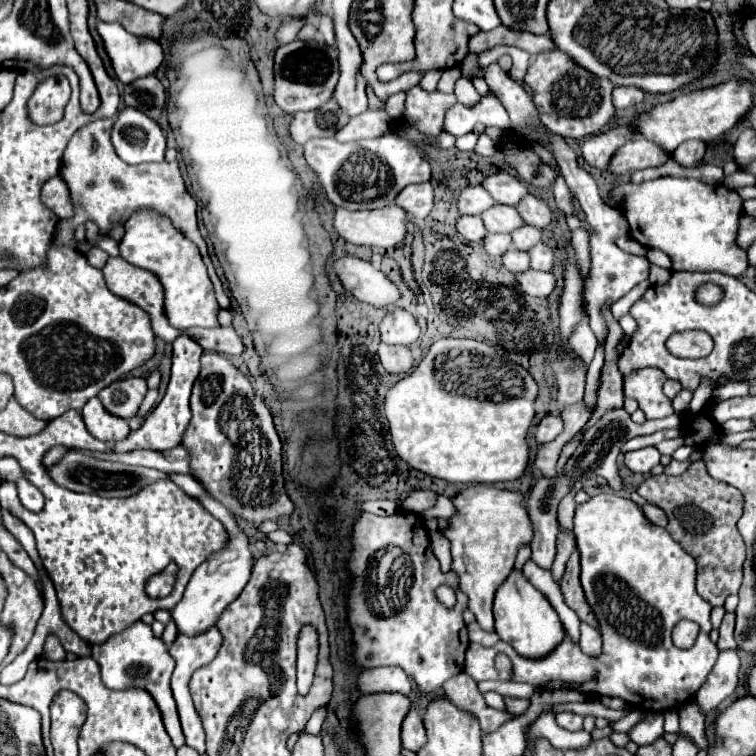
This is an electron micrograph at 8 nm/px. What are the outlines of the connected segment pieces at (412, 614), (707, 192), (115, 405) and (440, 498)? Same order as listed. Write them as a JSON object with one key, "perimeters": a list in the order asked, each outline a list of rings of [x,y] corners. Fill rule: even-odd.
{"perimeters":[[[[400,510],[400,512],[396,512],[394,516],[382,518],[382,516],[374,516],[374,514],[364,512],[364,514],[358,518],[358,522],[354,524],[354,552],[352,552],[352,556],[350,556],[350,572],[354,574],[354,584],[352,584],[350,598],[348,598],[348,620],[350,620],[350,626],[352,626],[352,630],[354,630],[354,642],[356,642],[354,658],[356,658],[356,662],[358,662],[362,668],[400,666],[400,668],[404,668],[404,672],[416,682],[416,686],[420,688],[422,694],[434,694],[434,692],[438,692],[448,678],[452,678],[454,674],[462,672],[462,668],[464,668],[464,654],[466,654],[466,650],[468,650],[466,624],[464,624],[464,620],[462,620],[462,612],[464,612],[466,606],[468,606],[468,598],[466,598],[462,592],[458,592],[458,602],[454,604],[454,608],[446,608],[444,604],[438,602],[438,598],[436,598],[436,594],[434,594],[436,588],[438,588],[440,584],[444,584],[444,582],[456,582],[458,578],[456,578],[452,572],[448,572],[448,574],[442,574],[442,572],[440,572],[440,564],[438,564],[436,556],[432,554],[430,538],[428,538],[428,534],[426,534],[426,530],[424,530],[424,524],[422,524],[422,518],[420,518],[418,514]],[[374,570],[382,570],[384,574],[382,574],[382,576],[374,576]]],[[[658,178],[642,184],[622,184],[610,192],[616,198],[622,198],[622,214],[630,224],[630,236],[646,248],[658,248],[670,256],[674,262],[674,272],[690,270],[690,272],[722,272],[728,276],[740,276],[748,268],[748,254],[744,248],[736,244],[738,236],[738,220],[742,216],[742,198],[726,188],[724,184],[704,184],[696,178]]],[[[128,376],[124,380],[118,380],[110,386],[106,386],[104,390],[100,390],[98,398],[110,414],[128,420],[138,412],[138,406],[142,404],[146,390],[148,388],[146,388],[144,378]]],[[[436,494],[436,504],[434,504],[432,508],[424,510],[420,516],[422,516],[424,520],[428,520],[428,518],[450,518],[450,516],[454,516],[454,514],[456,514],[456,510],[454,510],[450,498],[444,496],[444,494]]]]}

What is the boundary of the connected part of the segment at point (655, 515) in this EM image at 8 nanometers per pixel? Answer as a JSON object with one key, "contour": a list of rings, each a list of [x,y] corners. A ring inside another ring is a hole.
{"contour":[[[646,503],[642,506],[642,511],[645,516],[648,516],[648,518],[652,520],[653,524],[664,528],[668,525],[668,517],[665,512],[657,506]]]}

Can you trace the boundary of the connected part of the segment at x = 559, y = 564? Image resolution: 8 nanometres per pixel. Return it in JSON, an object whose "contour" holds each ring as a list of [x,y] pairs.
{"contour":[[[560,526],[558,528],[558,554],[556,554],[556,560],[554,560],[554,566],[552,566],[554,580],[560,580],[562,578],[564,568],[566,568],[566,562],[568,562],[568,556],[574,552],[574,548],[576,548],[574,532]]]}

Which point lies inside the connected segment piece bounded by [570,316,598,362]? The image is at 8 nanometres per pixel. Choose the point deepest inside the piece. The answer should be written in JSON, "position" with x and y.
{"position":[583,340]}

